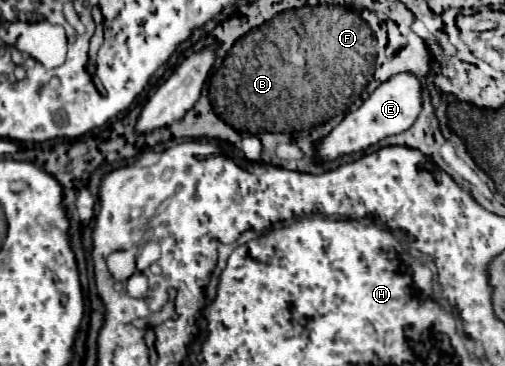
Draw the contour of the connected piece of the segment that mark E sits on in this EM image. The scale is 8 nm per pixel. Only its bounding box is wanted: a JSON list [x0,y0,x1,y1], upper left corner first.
[317,72,423,160]

